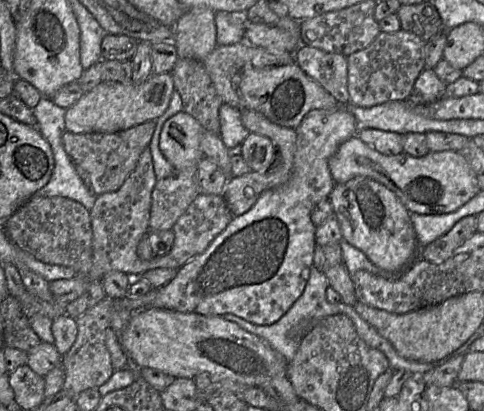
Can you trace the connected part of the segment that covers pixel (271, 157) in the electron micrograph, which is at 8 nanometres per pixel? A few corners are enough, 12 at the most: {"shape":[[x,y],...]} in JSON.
{"shape":[[250,133],[240,154],[251,171],[265,172],[275,160],[270,138]]}

